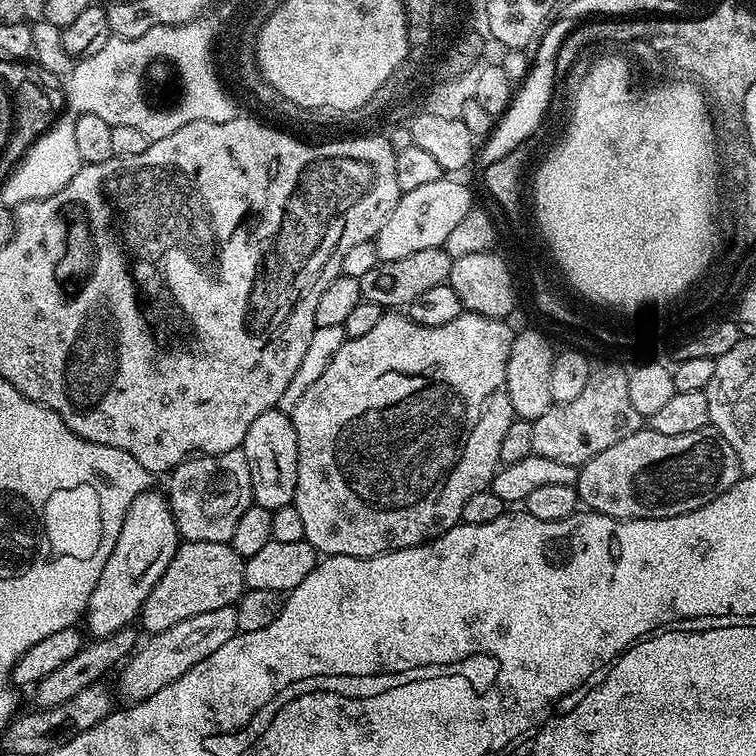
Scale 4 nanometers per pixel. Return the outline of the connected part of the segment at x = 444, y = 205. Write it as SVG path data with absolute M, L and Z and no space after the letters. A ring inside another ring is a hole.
M441 178L419 186L416 190L403 193L400 200L390 210L390 218L382 222L374 241L381 260L397 260L414 254L417 250L442 248L446 238L458 227L458 222L474 207L472 192L456 178Z

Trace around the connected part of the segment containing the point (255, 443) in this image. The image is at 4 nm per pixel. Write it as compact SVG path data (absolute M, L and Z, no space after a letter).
M279 407L266 410L266 414L258 414L250 430L246 430L242 450L250 466L254 503L270 509L293 503L298 486L298 434L294 434L291 415L280 411Z

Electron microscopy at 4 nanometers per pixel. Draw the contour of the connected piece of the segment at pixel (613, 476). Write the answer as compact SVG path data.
M711 426L694 430L694 434L658 434L653 428L641 427L639 432L614 442L602 454L594 454L585 464L579 465L575 482L580 504L585 509L601 512L615 520L653 520L663 516L677 516L706 506L718 494L730 490L742 478L742 469L734 446L718 429Z

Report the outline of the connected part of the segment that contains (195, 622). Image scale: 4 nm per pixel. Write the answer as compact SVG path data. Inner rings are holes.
M235 607L222 610L209 610L207 614L194 614L194 618L186 618L186 622L178 622L178 626L170 626L170 630L162 630L147 637L148 641L141 643L136 651L124 661L120 672L120 696L121 701L128 704L137 704L150 694L158 694L162 686L170 686L190 666L198 666L202 658L210 658L218 646L230 642L234 638L236 630Z

